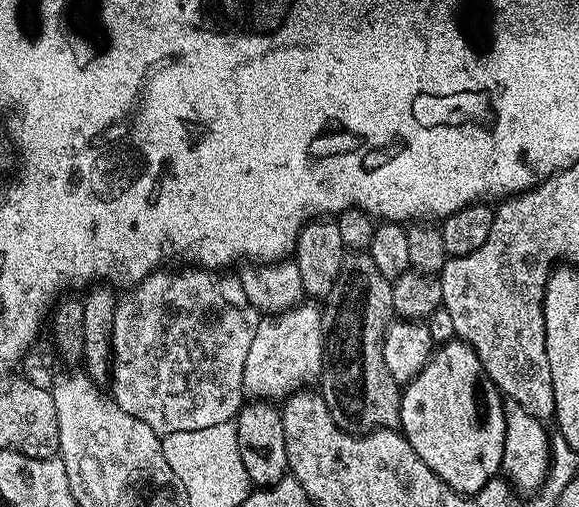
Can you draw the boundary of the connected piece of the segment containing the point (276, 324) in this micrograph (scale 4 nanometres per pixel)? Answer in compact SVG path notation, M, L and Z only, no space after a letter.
M298 303L283 313L265 315L255 327L247 363L243 366L243 387L249 399L284 399L318 380L325 354L325 333L321 329L322 310Z

